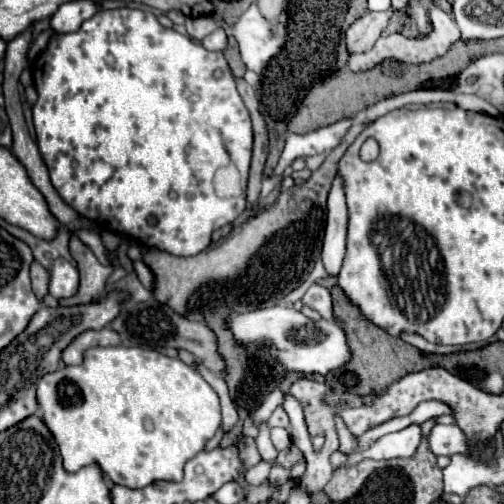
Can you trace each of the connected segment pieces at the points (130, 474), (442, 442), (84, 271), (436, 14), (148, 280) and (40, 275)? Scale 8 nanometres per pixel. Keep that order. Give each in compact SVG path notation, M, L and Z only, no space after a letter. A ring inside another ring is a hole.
M90 348L86 350L82 364L64 366L40 380L38 404L46 426L50 426L50 432L58 442L64 468L68 472L78 472L80 468L96 462L104 476L114 484L130 488L142 488L154 480L182 480L184 464L204 450L206 442L220 428L220 402L210 384L182 360L168 358L152 348ZM64 380L74 386L70 406L62 404L58 392L58 386Z
M436 424L434 430L430 432L430 448L436 456L452 456L452 454L468 454L472 448L482 448L488 442L478 442L478 444L468 444L466 434L458 426L444 426Z
M76 236L70 240L70 252L78 262L80 270L80 290L72 298L60 300L62 306L80 306L80 304L90 304L96 302L98 298L104 296L106 288L106 278L112 274L112 266L102 266L92 250L84 246Z
M438 6L430 8L430 20L432 20L432 32L428 36L422 36L422 38L406 38L402 34L382 36L370 52L366 52L366 54L352 54L350 62L348 62L348 68L352 72L364 72L364 70L370 70L370 68L378 66L378 64L382 64L388 58L394 58L394 60L404 62L404 64L422 64L422 62L430 62L430 60L434 60L438 56L444 56L448 52L448 48L452 46L452 42L460 40L456 22L446 12L442 12Z
M134 260L132 264L134 264L134 270L138 274L138 280L150 290L154 286L154 274L150 274L150 268L142 260Z
M32 262L30 268L30 276L32 276L32 290L38 298L38 302L44 300L44 296L48 294L48 282L50 282L50 272L46 268L42 268L38 262Z

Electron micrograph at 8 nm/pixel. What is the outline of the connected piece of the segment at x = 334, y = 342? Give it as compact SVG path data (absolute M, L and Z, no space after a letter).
M272 306L266 310L254 310L250 314L234 314L234 322L230 322L230 330L234 330L234 338L238 342L266 342L274 350L274 358L282 362L282 366L290 372L302 372L302 374L328 374L330 370L336 370L350 362L352 352L348 348L346 332L336 320L310 320L300 310L288 308L288 306Z

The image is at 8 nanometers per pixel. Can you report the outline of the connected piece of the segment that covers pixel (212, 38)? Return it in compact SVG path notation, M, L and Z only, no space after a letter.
M216 20L216 22L218 22L218 30L212 32L212 34L208 34L206 38L202 38L202 46L206 50L220 50L222 52L226 48L228 38L226 38L226 32L222 30L222 26L220 26L220 20Z

